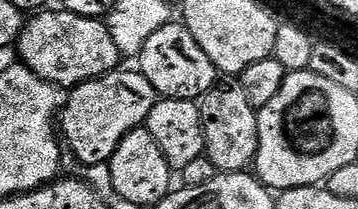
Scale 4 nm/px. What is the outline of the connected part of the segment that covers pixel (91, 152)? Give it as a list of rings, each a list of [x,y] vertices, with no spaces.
[[[122,71],[106,72],[100,78],[78,84],[69,89],[65,97],[60,113],[60,136],[72,146],[73,153],[84,164],[109,164],[112,154],[116,154],[116,146],[120,146],[120,142],[132,130],[145,125],[148,114],[152,114],[152,106],[160,99],[152,82],[148,82],[142,72]]]

